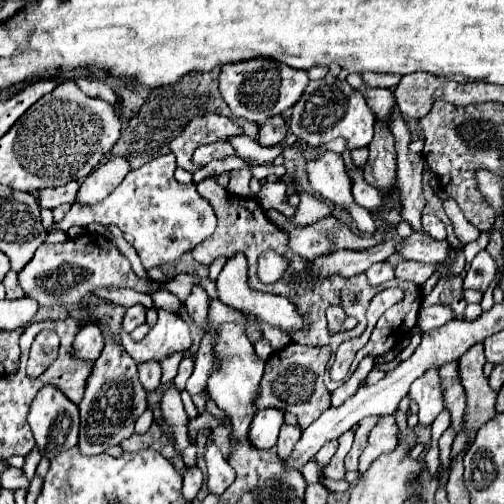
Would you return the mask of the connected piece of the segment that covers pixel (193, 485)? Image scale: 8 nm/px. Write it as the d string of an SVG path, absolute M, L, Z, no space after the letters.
M198 466L184 470L184 488L182 488L182 496L184 496L186 502L192 502L192 500L196 498L198 490L200 490L200 486L202 486L202 480L204 480L204 476L202 476L202 472L200 472Z

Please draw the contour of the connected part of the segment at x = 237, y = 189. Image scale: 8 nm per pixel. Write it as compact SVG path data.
M242 168L242 170L236 170L236 172L230 172L230 184L228 184L228 192L230 194L236 194L236 196L252 196L248 184L252 180L252 172L250 168Z

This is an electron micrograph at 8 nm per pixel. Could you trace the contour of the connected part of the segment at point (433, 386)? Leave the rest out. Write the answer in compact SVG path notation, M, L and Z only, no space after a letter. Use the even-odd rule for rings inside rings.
M430 368L424 376L416 378L410 386L410 398L418 402L418 416L422 426L430 426L434 418L444 410L444 394L438 368Z

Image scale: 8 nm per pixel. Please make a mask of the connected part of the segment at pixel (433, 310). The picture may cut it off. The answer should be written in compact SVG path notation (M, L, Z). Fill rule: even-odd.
M440 304L430 306L430 308L422 308L420 314L418 314L418 326L420 326L420 330L426 332L426 330L432 330L432 328L440 328L442 324L446 324L452 318L450 312L452 312L450 308L440 306Z

